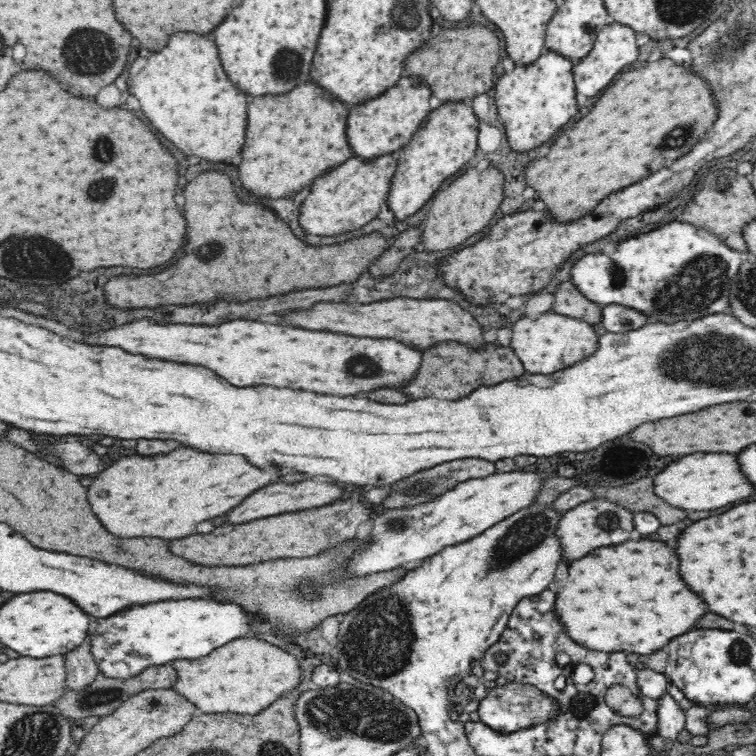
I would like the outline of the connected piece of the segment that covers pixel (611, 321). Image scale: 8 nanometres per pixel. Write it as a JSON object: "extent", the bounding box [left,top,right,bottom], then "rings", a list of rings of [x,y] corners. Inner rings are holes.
{"extent":[603,304,648,333],"rings":[[[623,304],[603,305],[603,325],[610,332],[621,333],[626,330],[642,328],[648,316],[636,308],[626,308]]]}

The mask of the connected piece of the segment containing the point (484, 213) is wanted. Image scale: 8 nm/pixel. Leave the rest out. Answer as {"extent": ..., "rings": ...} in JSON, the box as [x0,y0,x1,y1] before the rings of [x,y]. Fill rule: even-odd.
{"extent":[421,163,504,251],"rings":[[[490,163],[484,170],[470,168],[463,171],[454,182],[446,186],[446,190],[437,190],[432,197],[430,216],[426,215],[422,222],[421,245],[432,251],[453,249],[483,230],[504,198],[504,176],[499,166]]]}

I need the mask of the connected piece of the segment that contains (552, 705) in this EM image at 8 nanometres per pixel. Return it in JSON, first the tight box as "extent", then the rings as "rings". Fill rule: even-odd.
{"extent":[477,680,564,735],"rings":[[[515,680],[488,690],[486,696],[477,704],[481,722],[489,726],[492,734],[498,735],[526,731],[538,725],[553,723],[563,715],[564,708],[550,693],[532,684]]]}

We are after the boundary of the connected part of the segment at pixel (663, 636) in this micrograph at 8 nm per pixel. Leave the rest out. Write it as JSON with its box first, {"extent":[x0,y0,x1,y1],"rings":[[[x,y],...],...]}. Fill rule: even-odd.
{"extent":[554,540,704,654],"rings":[[[638,540],[616,546],[594,548],[588,556],[570,562],[564,584],[556,592],[554,614],[564,626],[564,632],[572,642],[594,652],[630,652],[652,654],[674,636],[690,630],[690,626],[704,614],[704,604],[680,584],[676,576],[676,554],[660,542]]]}

